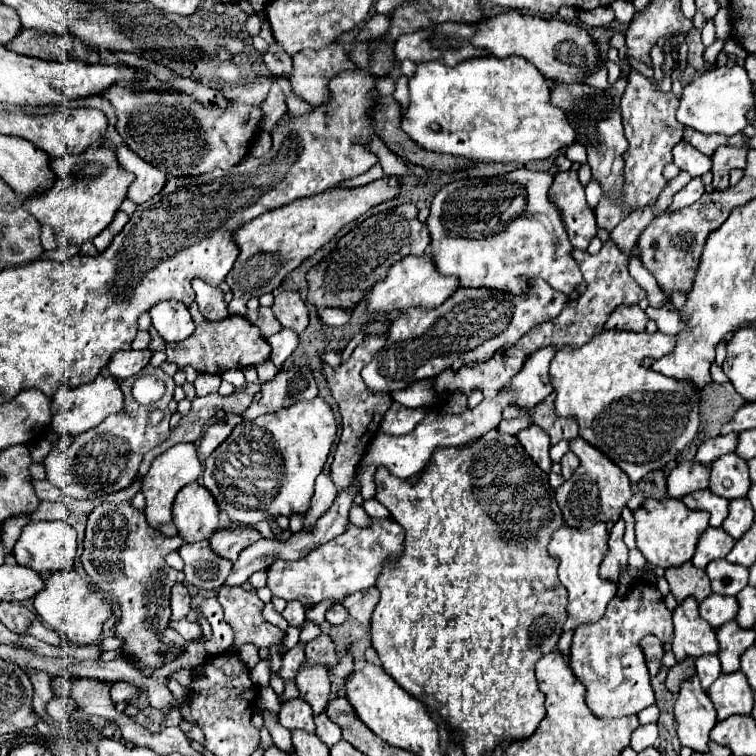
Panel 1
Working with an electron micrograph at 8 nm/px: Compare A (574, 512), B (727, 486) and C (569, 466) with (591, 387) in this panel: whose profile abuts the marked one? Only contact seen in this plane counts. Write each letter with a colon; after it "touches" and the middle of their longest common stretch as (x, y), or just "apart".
A: touches (607, 457)
B: apart
C: apart

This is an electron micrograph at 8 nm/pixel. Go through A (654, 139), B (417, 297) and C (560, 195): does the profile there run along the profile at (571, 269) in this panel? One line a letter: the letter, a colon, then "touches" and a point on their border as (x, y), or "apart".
A: apart
B: touches (442, 273)
C: touches (561, 214)

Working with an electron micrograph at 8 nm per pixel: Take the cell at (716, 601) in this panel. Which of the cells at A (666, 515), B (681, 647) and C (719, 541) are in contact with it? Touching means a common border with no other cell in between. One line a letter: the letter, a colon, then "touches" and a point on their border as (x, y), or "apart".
A: apart
B: touches (703, 618)
C: apart

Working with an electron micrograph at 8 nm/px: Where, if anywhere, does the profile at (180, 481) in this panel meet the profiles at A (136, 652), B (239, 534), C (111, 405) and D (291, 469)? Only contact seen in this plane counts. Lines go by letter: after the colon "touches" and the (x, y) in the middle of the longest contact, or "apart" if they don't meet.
A: touches (146, 522)
B: apart
C: apart
D: touches (202, 470)

